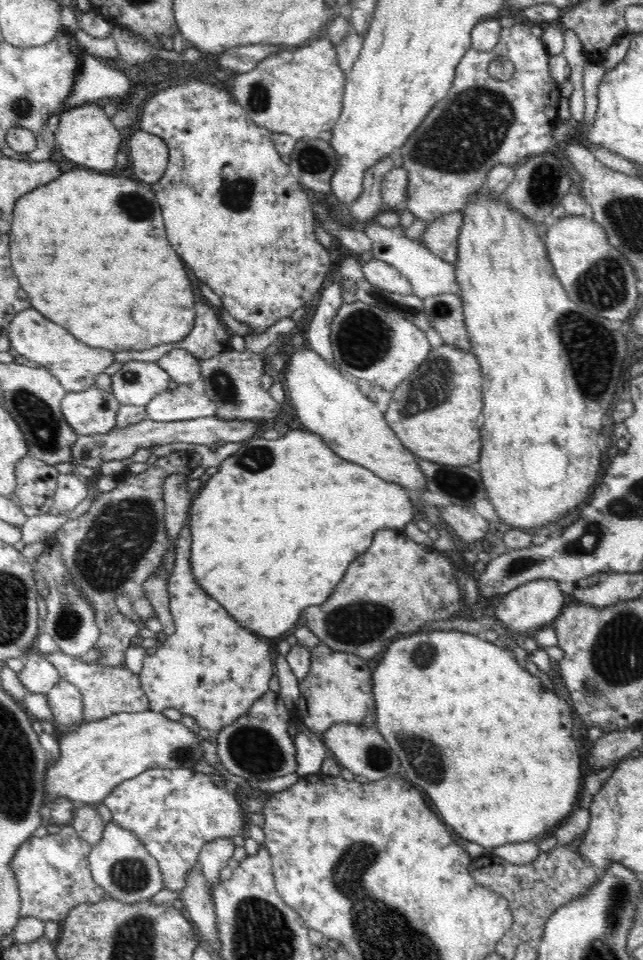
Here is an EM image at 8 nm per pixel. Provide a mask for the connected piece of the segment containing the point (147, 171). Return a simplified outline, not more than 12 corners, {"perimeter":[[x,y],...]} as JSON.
{"perimeter":[[132,134],[128,162],[141,182],[164,176],[169,148],[159,136]]}

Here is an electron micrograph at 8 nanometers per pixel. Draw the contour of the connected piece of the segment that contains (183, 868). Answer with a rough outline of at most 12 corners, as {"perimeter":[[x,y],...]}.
{"perimeter":[[150,768],[102,801],[181,899],[201,851],[242,837],[231,787]]}

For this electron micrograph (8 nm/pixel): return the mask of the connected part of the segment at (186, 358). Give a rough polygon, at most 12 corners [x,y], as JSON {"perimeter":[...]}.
{"perimeter":[[172,348],[157,364],[179,385],[200,380],[200,361]]}

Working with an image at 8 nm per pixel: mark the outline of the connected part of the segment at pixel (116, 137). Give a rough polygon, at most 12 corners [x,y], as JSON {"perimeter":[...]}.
{"perimeter":[[101,103],[60,113],[56,144],[70,163],[112,172],[120,130]]}

